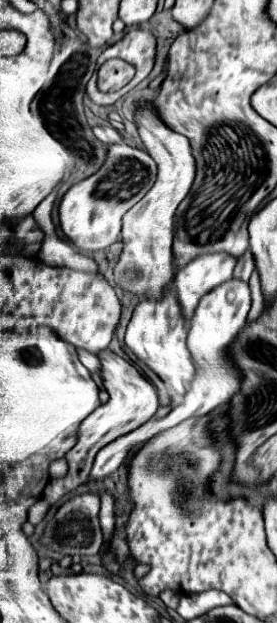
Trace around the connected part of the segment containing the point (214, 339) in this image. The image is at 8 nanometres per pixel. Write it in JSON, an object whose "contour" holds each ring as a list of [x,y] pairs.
{"contour":[[[225,281],[225,285],[219,285],[217,289],[211,289],[205,297],[201,297],[193,317],[191,317],[191,325],[189,325],[189,337],[187,337],[187,347],[193,355],[195,361],[195,379],[191,381],[183,403],[171,407],[171,411],[165,417],[153,417],[149,419],[145,425],[141,425],[141,429],[135,429],[135,433],[125,433],[125,437],[117,437],[117,441],[113,445],[107,445],[105,449],[101,449],[101,453],[97,453],[95,457],[95,465],[91,469],[91,479],[105,479],[109,473],[113,473],[129,455],[129,451],[133,451],[135,447],[147,443],[151,437],[155,437],[157,433],[171,429],[175,425],[179,425],[185,419],[191,417],[201,417],[211,413],[213,409],[225,405],[225,401],[229,401],[233,397],[233,393],[237,393],[239,387],[239,369],[229,361],[227,357],[227,347],[231,345],[231,341],[237,337],[237,333],[243,329],[247,313],[251,309],[251,289],[249,283],[245,281]]]}

